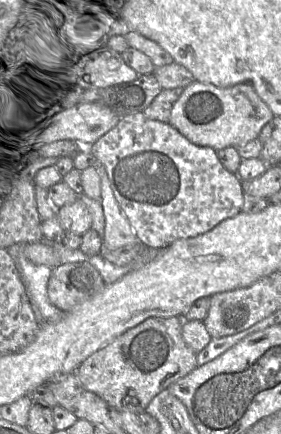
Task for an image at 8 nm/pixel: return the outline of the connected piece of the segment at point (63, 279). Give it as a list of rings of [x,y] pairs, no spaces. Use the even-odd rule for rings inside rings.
[[[89,262],[65,263],[52,269],[47,294],[55,307],[68,312],[105,286],[102,276]]]

